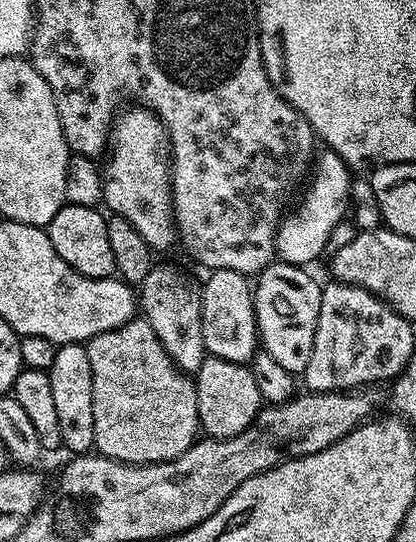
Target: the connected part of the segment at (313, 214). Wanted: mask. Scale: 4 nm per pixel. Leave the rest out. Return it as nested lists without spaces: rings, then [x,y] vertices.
[[[330,152],[318,155],[313,166],[313,177],[310,179],[311,187],[309,182],[303,203],[292,214],[290,211],[275,231],[275,252],[282,261],[293,266],[306,267],[307,262],[322,256],[331,233],[338,228],[339,221],[347,214],[347,201],[351,198],[351,174],[352,167],[347,166],[341,160],[341,156]]]

